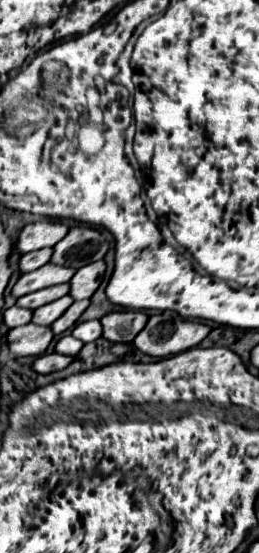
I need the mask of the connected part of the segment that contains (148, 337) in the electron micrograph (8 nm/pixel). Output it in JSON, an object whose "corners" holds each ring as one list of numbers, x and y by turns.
{"corners":[[156,313,136,335,134,345,152,357,168,357,196,347,210,327,198,321,180,319,176,313]]}

